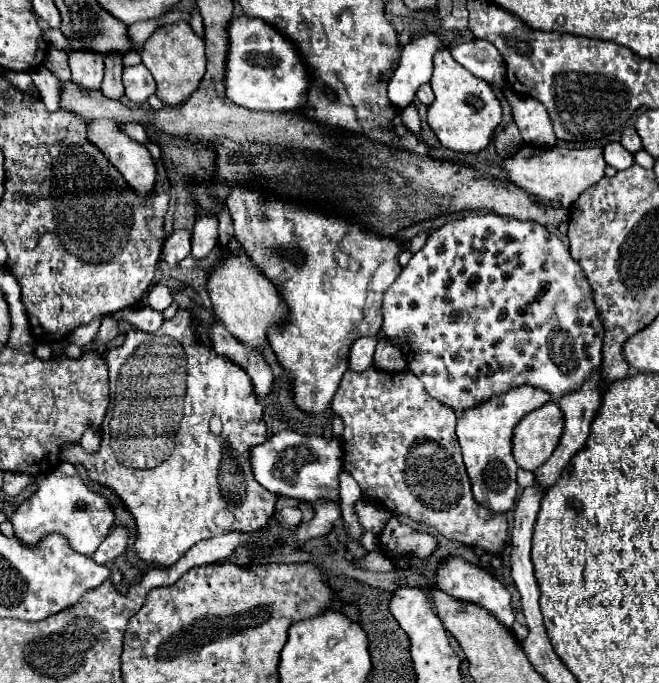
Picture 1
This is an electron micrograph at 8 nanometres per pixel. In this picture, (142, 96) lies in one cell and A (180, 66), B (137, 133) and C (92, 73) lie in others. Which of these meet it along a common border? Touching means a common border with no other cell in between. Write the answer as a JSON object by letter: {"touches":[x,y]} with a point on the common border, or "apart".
{"A":{"touches":[151,76]},"B":"apart","C":"apart"}

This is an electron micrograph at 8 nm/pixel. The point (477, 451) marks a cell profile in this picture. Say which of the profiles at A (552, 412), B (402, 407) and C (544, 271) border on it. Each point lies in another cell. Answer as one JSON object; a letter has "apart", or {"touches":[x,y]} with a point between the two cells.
{"A":{"touches":[515,427]},"B":{"touches":[468,474]},"C":{"touches":[508,390]}}

